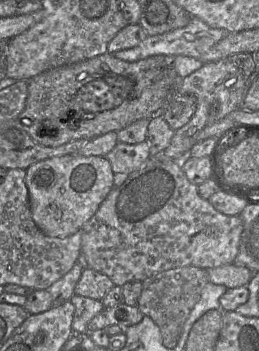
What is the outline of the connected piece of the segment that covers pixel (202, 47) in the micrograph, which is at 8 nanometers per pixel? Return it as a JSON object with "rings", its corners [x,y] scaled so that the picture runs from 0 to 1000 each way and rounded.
{"rings":[[[741,48],[707,80],[571,103],[537,128],[440,148],[432,157],[490,177],[606,157],[710,160],[772,174],[772,165],[876,97],[861,83],[819,83],[772,54]]]}

